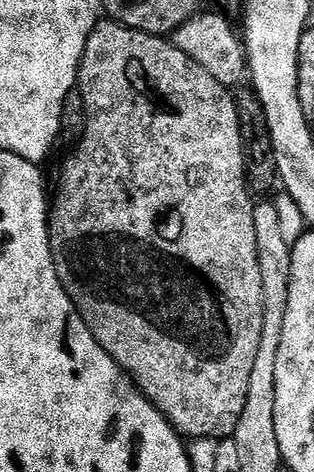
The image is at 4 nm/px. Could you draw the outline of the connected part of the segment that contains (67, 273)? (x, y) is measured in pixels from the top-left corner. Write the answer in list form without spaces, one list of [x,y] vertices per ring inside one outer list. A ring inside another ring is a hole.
[[[101,20],[101,21],[99,21],[99,22],[97,22],[97,24],[96,24],[96,29],[95,29],[95,30],[93,30],[93,31],[92,31],[92,34],[91,34],[91,36],[90,36],[90,37],[89,37],[89,38],[88,38],[88,43],[87,43],[87,44],[86,44],[86,48],[85,48],[85,49],[84,49],[84,55],[83,55],[83,56],[82,56],[82,60],[81,60],[81,61],[80,61],[80,72],[79,72],[79,75],[78,75],[78,92],[79,92],[79,94],[80,94],[80,95],[82,95],[82,97],[84,97],[84,103],[85,103],[85,104],[86,104],[86,108],[87,108],[87,109],[88,109],[88,122],[87,122],[87,124],[86,124],[86,125],[84,125],[84,132],[83,132],[83,135],[82,135],[82,137],[81,137],[81,139],[80,139],[80,141],[79,141],[79,142],[77,142],[77,143],[75,143],[75,146],[74,146],[74,149],[73,149],[73,150],[76,150],[76,151],[74,151],[74,152],[73,152],[73,154],[72,154],[72,155],[70,155],[70,156],[69,156],[69,158],[68,158],[68,159],[66,159],[66,160],[65,160],[65,162],[64,162],[64,163],[62,163],[62,164],[61,164],[61,166],[60,166],[60,183],[58,183],[58,184],[57,184],[57,186],[56,186],[56,194],[55,194],[55,190],[54,190],[54,197],[53,197],[53,198],[52,198],[52,199],[51,199],[51,202],[50,202],[50,213],[49,213],[49,215],[48,215],[48,243],[49,243],[49,244],[50,244],[50,248],[51,248],[51,249],[52,249],[52,259],[53,259],[53,260],[54,260],[54,264],[55,264],[55,265],[56,265],[56,271],[57,271],[57,272],[58,272],[58,280],[59,280],[59,281],[60,281],[60,283],[61,283],[61,284],[62,284],[62,288],[63,288],[63,289],[64,289],[64,291],[65,291],[65,292],[66,292],[66,296],[70,296],[70,300],[71,300],[71,301],[72,301],[72,303],[73,303],[73,304],[74,304],[74,308],[75,308],[75,309],[76,309],[76,310],[77,310],[77,311],[78,311],[78,313],[80,313],[80,315],[81,315],[81,316],[82,316],[82,320],[83,320],[83,321],[84,321],[84,323],[85,323],[85,324],[86,324],[86,328],[90,328],[90,332],[91,332],[91,333],[92,333],[92,335],[93,335],[93,336],[94,336],[94,340],[98,340],[98,344],[102,344],[102,348],[106,348],[106,352],[107,352],[107,353],[108,353],[108,355],[110,355],[110,356],[111,356],[111,358],[112,358],[112,359],[113,359],[113,360],[114,360],[114,361],[116,361],[116,363],[118,363],[118,364],[119,364],[119,366],[120,366],[120,367],[122,367],[122,368],[123,368],[123,370],[124,370],[124,372],[125,372],[125,374],[127,374],[127,375],[128,375],[128,377],[129,377],[129,378],[131,378],[131,380],[132,380],[132,383],[133,383],[133,384],[135,384],[135,385],[136,385],[136,386],[137,386],[137,388],[139,388],[139,389],[140,389],[140,390],[141,390],[141,392],[142,392],[142,393],[144,393],[144,395],[145,395],[145,396],[146,396],[146,397],[148,397],[148,399],[149,399],[149,400],[150,400],[150,404],[154,404],[154,408],[158,408],[158,412],[162,412],[162,416],[163,416],[163,417],[164,417],[164,418],[165,418],[165,420],[166,420],[166,421],[168,421],[168,423],[169,423],[169,424],[170,424],[170,425],[172,425],[172,426],[173,426],[173,427],[174,427],[174,429],[175,429],[175,430],[176,430],[176,433],[177,433],[177,434],[179,434],[179,435],[181,435],[181,436],[183,436],[183,437],[184,437],[184,438],[185,438],[185,439],[188,439],[188,440],[191,440],[191,439],[196,439],[196,438],[210,438],[210,439],[215,439],[215,440],[221,440],[221,439],[226,439],[226,438],[231,438],[231,437],[233,437],[233,435],[235,435],[235,432],[236,432],[236,429],[237,429],[237,428],[238,428],[238,420],[242,420],[242,408],[246,408],[246,392],[250,392],[250,372],[254,372],[254,360],[255,360],[255,358],[257,358],[257,357],[258,357],[258,344],[262,344],[262,312],[263,312],[263,311],[264,311],[264,297],[263,297],[263,296],[262,296],[262,268],[261,268],[261,267],[260,267],[260,265],[259,265],[259,264],[258,264],[258,236],[254,236],[254,212],[255,212],[255,211],[256,211],[256,207],[255,207],[255,205],[254,205],[254,195],[253,195],[253,193],[252,193],[252,191],[251,191],[251,190],[249,190],[249,189],[248,189],[248,159],[247,159],[247,158],[245,158],[245,156],[244,156],[244,141],[243,141],[243,140],[242,140],[242,132],[241,132],[241,131],[240,131],[240,125],[239,125],[239,124],[238,124],[238,112],[237,112],[237,111],[236,111],[236,99],[235,99],[235,97],[234,97],[234,94],[233,94],[233,91],[232,91],[232,90],[231,90],[231,89],[229,89],[229,87],[227,87],[227,86],[223,86],[223,85],[222,85],[222,84],[218,84],[218,80],[214,80],[214,76],[210,76],[210,72],[206,72],[206,68],[202,68],[202,67],[201,67],[201,66],[199,66],[199,65],[198,65],[198,64],[194,64],[194,60],[190,60],[190,56],[186,56],[186,52],[182,52],[182,51],[181,51],[181,50],[179,50],[179,48],[177,48],[177,46],[174,46],[174,45],[172,45],[172,43],[171,43],[171,41],[169,41],[169,39],[168,39],[168,38],[167,38],[167,37],[164,37],[164,36],[157,36],[157,35],[154,35],[154,34],[143,34],[143,33],[142,33],[142,32],[138,32],[138,31],[137,31],[137,30],[131,30],[131,29],[130,29],[130,28],[129,28],[129,26],[122,26],[122,25],[120,25],[120,23],[118,23],[118,22],[113,22],[113,21],[111,21],[111,20]]]

